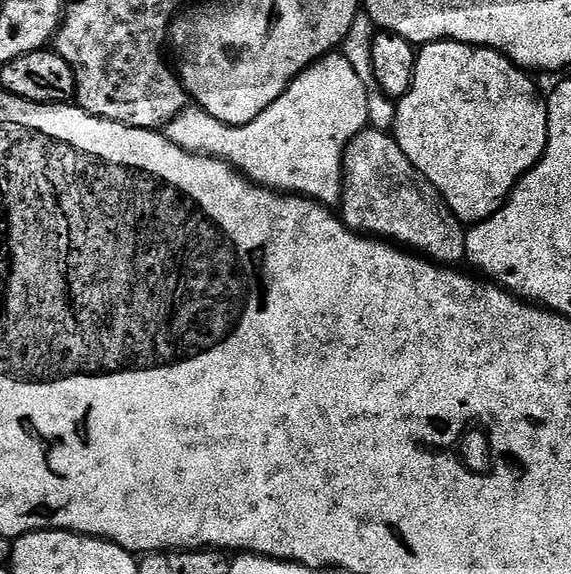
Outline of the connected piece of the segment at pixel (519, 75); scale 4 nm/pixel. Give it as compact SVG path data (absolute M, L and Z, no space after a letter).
M452 41L427 43L417 51L411 89L403 98L396 100L397 116L391 131L399 149L403 149L407 161L411 161L417 172L439 192L445 204L451 209L451 213L455 213L455 217L466 225L482 223L485 219L490 219L505 204L517 182L545 156L549 140L549 109L543 95L537 92L536 85L528 78L532 79L522 68L515 66L506 55L500 55L498 51L493 51L489 47L473 47L469 43Z

